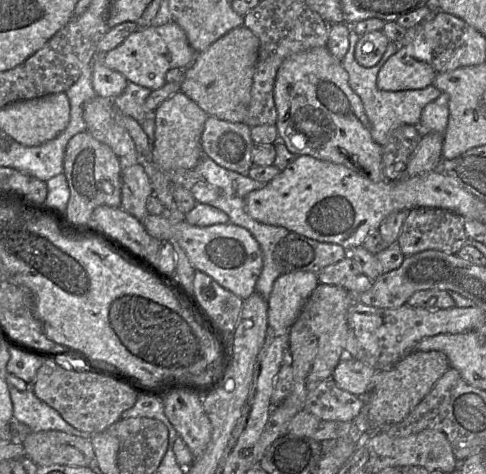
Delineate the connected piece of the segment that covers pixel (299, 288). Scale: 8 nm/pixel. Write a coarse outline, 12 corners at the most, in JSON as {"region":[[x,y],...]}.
{"region":[[286,272],[267,299],[270,331],[288,332],[318,284]]}

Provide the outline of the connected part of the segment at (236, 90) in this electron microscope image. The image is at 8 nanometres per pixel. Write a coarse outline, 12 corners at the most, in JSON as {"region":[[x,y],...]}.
{"region":[[245,25],[196,53],[180,91],[245,122],[259,38]]}

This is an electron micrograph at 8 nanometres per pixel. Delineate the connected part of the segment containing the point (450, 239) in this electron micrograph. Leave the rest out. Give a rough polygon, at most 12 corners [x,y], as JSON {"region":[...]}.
{"region":[[442,208],[408,211],[396,242],[404,256],[456,254],[464,218]]}

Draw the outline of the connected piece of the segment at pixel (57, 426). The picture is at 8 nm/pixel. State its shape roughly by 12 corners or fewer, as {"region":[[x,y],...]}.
{"region":[[10,385],[13,420],[31,432],[57,430],[91,440],[35,395]]}

